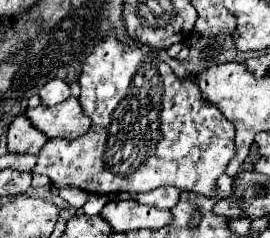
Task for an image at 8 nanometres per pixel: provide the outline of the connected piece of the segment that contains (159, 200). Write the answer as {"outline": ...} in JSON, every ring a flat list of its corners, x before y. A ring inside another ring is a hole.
{"outline":[[164,186,164,188,156,188,156,192,148,192,148,194,140,194,138,202,142,204,150,204,150,206,158,206,158,208,174,208,180,200,182,190,174,188,174,186]]}

